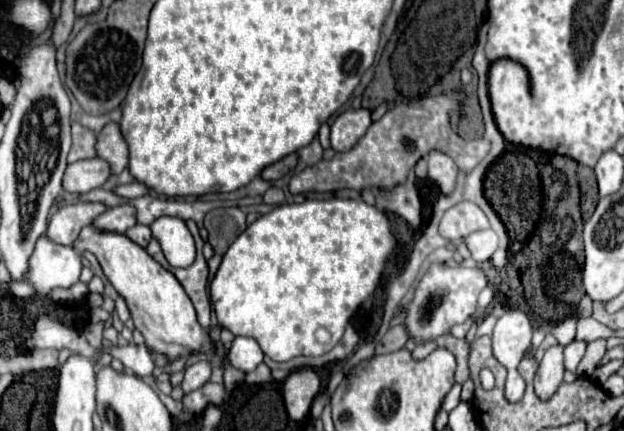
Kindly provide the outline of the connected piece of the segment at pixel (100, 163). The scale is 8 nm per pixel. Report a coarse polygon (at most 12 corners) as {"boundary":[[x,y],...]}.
{"boundary":[[103,158],[73,162],[63,188],[85,194],[101,188],[111,176]]}

